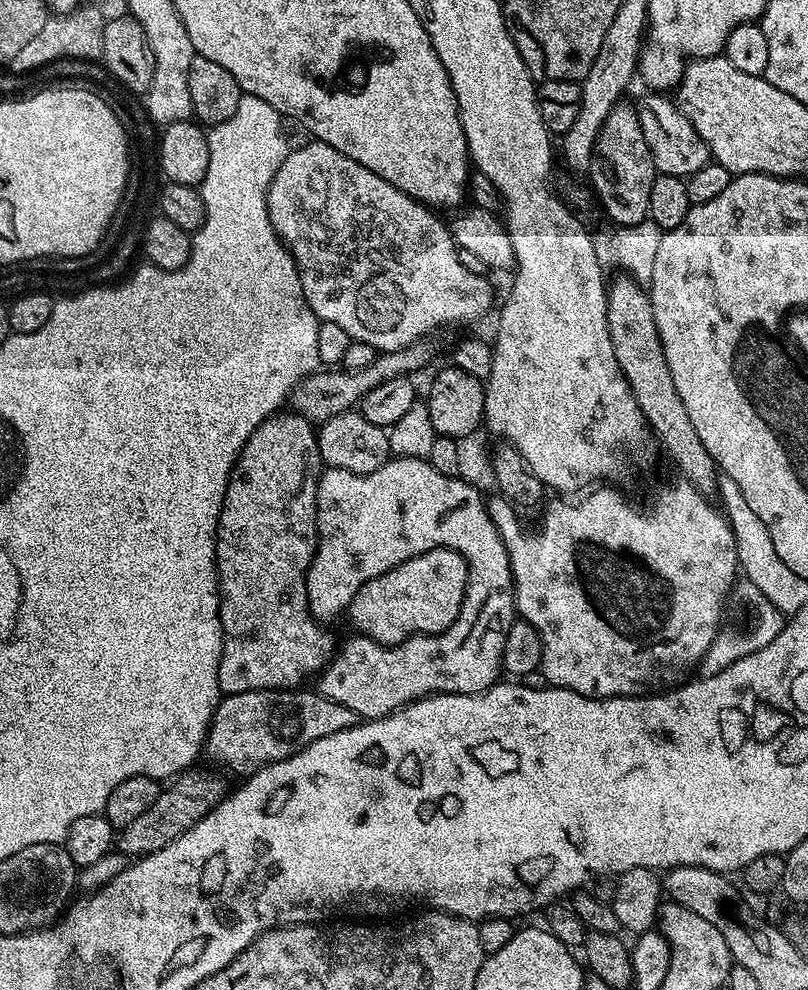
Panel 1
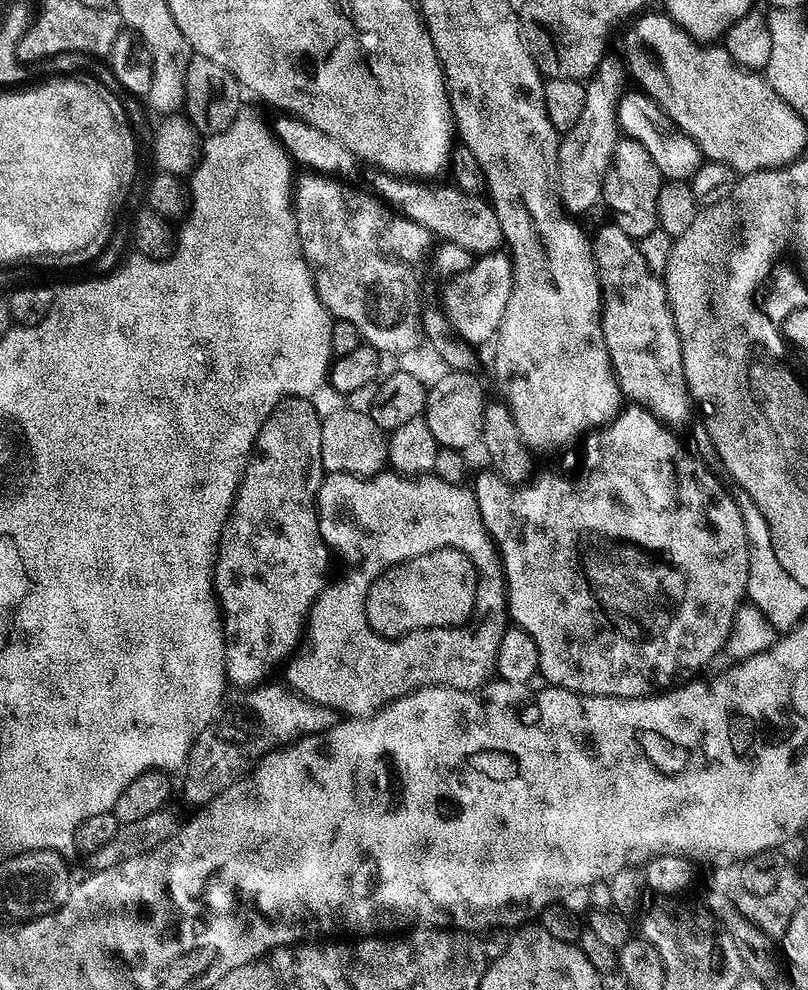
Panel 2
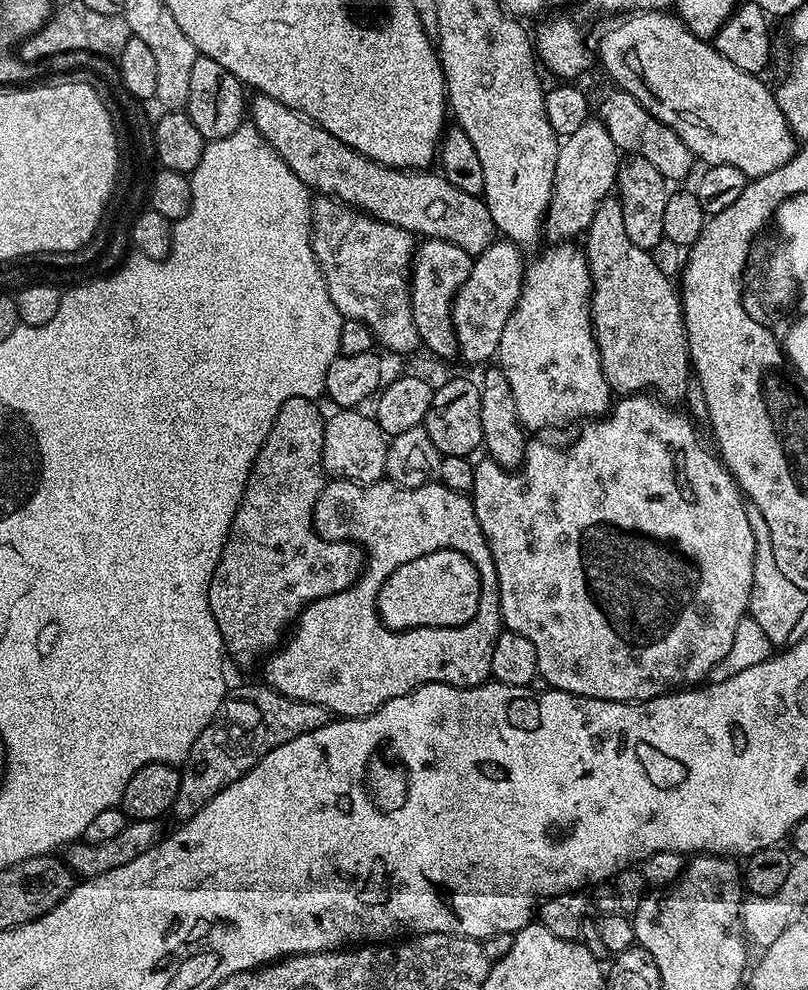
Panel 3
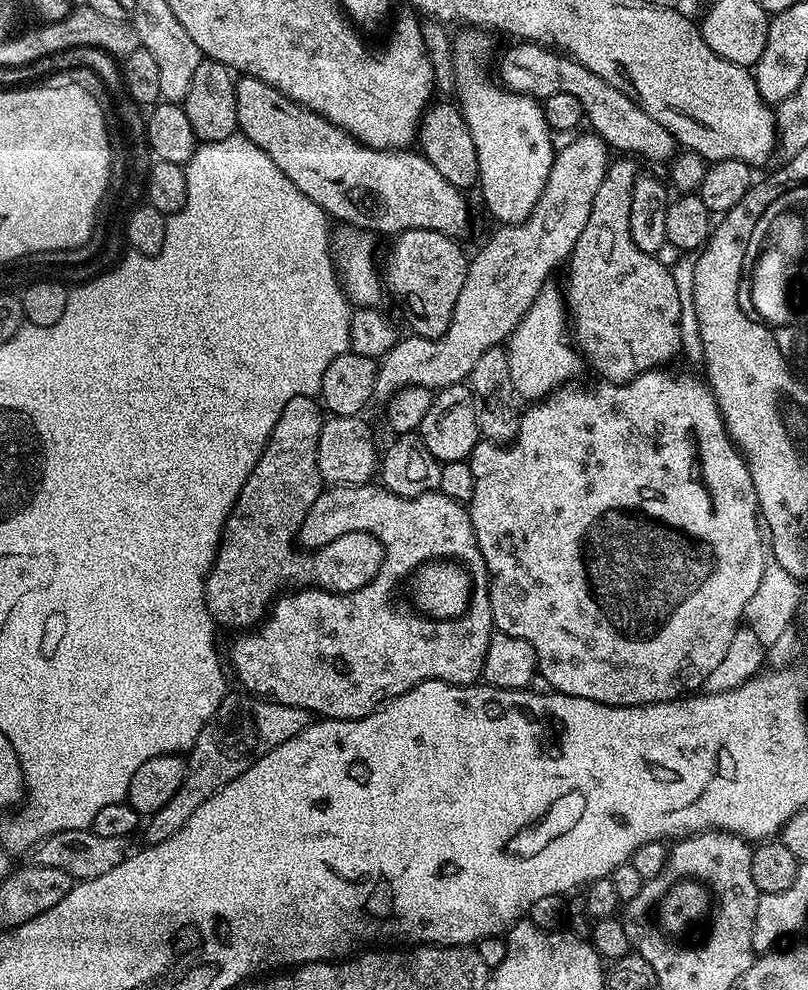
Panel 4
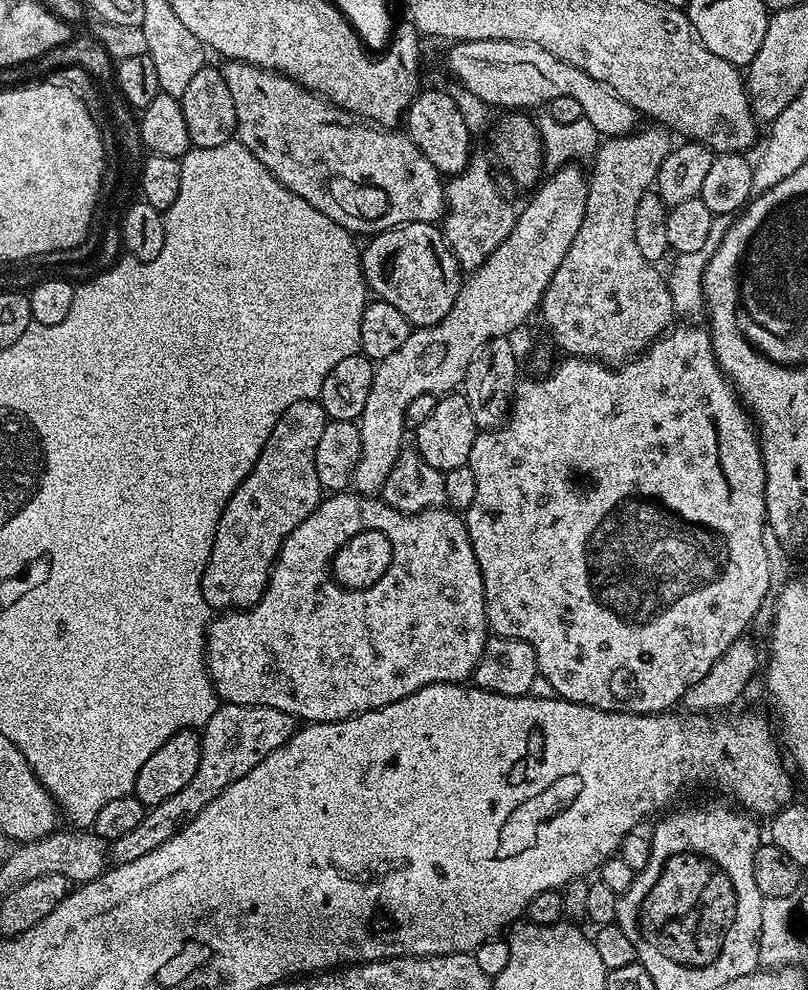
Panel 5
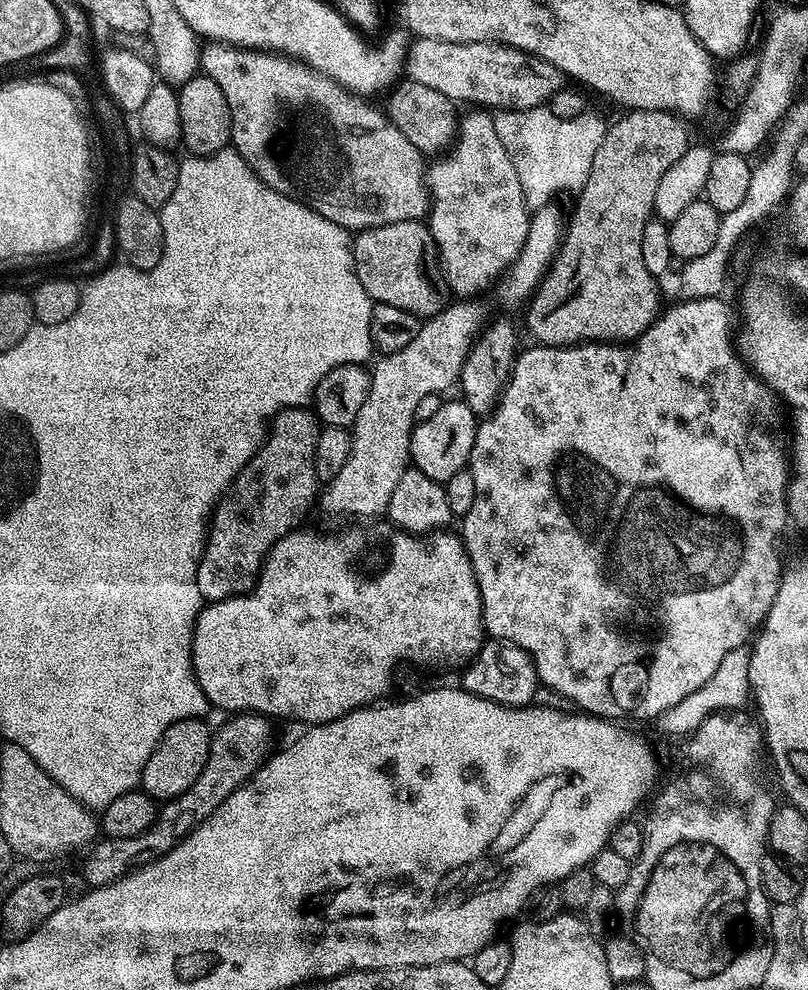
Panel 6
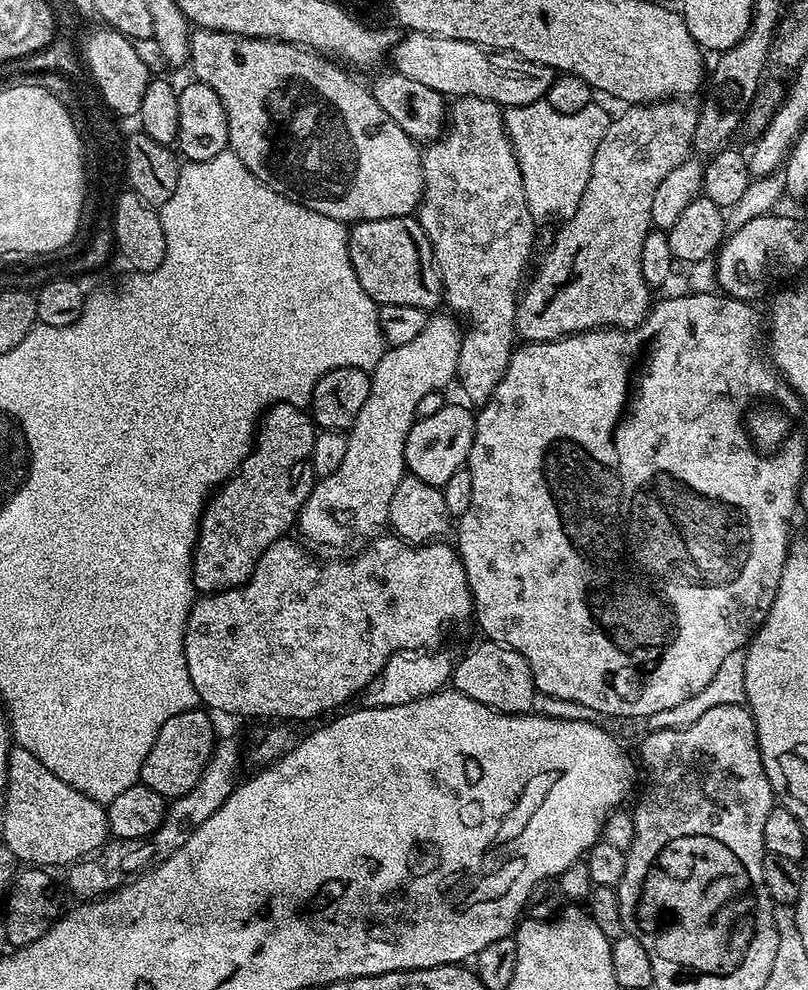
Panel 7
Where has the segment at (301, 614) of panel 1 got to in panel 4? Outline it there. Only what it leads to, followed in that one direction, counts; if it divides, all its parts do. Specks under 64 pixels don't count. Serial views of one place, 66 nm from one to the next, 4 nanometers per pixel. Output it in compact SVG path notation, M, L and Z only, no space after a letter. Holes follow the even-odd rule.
M313 397L290 398L290 402L286 402L286 410L282 410L270 434L267 446L260 452L254 470L246 478L246 486L242 486L234 502L232 513L228 516L224 532L220 536L220 549L216 552L216 560L204 578L206 606L213 621L221 629L255 629L267 617L274 598L279 597L285 590L292 590L297 586L311 586L335 592L341 586L366 585L380 573L384 561L384 547L372 532L347 532L342 534L342 538L315 550L301 550L298 547L302 522L322 491L318 470L318 438L322 434L325 419L321 405Z

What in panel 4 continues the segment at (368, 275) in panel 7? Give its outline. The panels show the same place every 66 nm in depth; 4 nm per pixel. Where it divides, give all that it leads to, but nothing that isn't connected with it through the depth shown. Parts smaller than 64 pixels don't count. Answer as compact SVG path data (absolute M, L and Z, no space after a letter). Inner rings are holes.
M409 228L399 233L395 240L386 258L386 264L383 263L382 266L385 287L391 296L393 294L400 302L413 335L427 340L440 340L449 329L458 294L466 282L466 274L470 267L468 254L462 250L457 239L446 236L440 231Z

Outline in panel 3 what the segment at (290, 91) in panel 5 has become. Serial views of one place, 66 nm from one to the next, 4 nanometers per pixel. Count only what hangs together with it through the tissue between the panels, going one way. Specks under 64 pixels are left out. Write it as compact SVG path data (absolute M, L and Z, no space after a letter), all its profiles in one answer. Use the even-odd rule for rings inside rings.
M259 94L253 97L250 100L252 127L260 131L282 162L286 162L309 189L317 188L317 193L355 206L387 224L405 228L417 237L436 237L454 243L473 258L497 239L494 218L490 218L490 210L483 199L458 190L458 186L451 184L444 175L432 173L432 170L387 168L376 160L367 160L307 116L282 106L282 102Z

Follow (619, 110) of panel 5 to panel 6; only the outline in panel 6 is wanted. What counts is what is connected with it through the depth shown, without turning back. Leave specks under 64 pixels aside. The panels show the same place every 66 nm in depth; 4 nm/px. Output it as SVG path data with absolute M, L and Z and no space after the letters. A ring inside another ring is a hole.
M423 38L413 39L409 43L406 76L414 82L422 82L422 86L431 86L433 90L439 90L442 94L446 94L446 98L457 102L465 100L466 103L472 104L468 106L483 106L488 110L509 112L524 112L527 108L547 105L550 97L566 84L566 77L558 70L558 66L537 56L531 56L521 48L510 48L506 44L495 42L455 44L445 40L425 40Z

